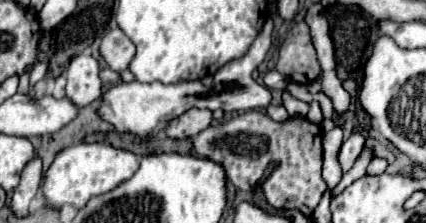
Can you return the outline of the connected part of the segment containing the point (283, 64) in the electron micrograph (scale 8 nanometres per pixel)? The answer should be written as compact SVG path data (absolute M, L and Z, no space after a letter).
M297 22L289 30L289 36L279 48L277 70L285 74L291 82L299 84L311 84L319 76L321 66L305 22Z

